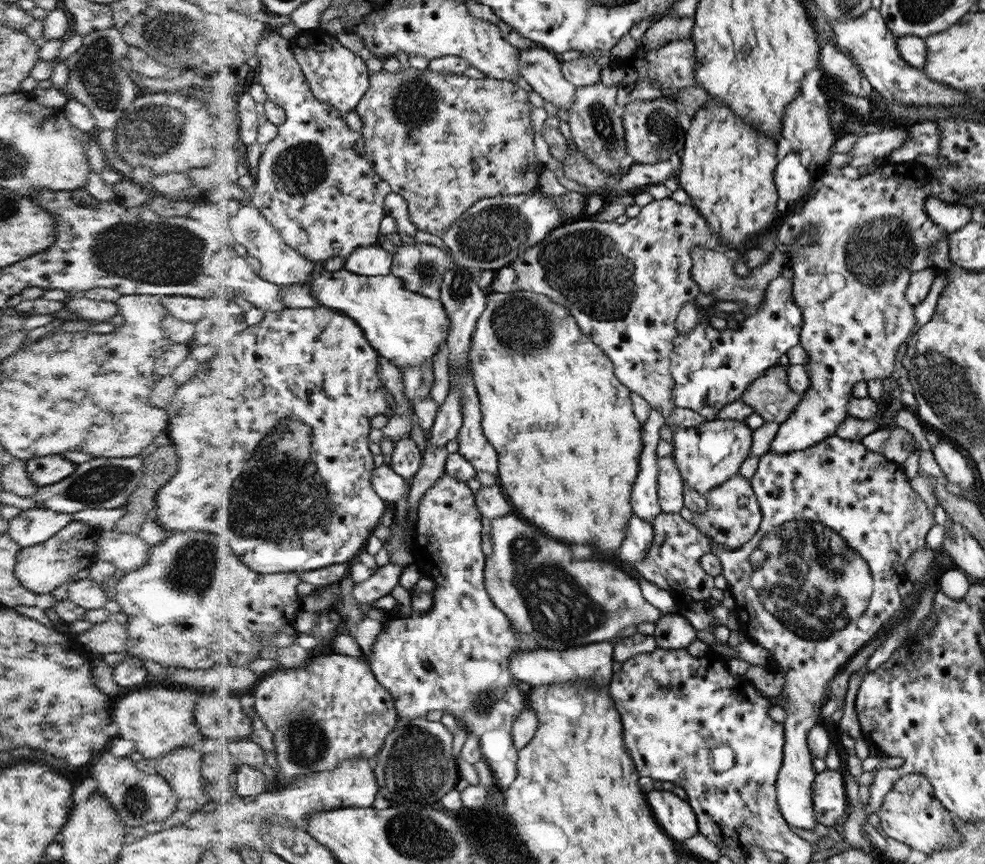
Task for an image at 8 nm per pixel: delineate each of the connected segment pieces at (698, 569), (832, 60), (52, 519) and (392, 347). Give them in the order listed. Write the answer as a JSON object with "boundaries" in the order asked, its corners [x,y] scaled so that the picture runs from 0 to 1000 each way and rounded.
{"boundaries":[[[[672,593],[664,598],[661,605],[664,616],[663,632],[660,633],[656,646],[644,654],[646,664],[677,683],[686,693],[692,693],[697,698],[722,696],[726,669],[715,662],[711,650],[711,646],[722,637],[719,623],[689,594],[675,595]]],[[[830,39],[830,44],[835,46],[832,79],[839,84],[855,90],[867,109],[875,112],[874,81],[860,63],[855,63],[855,59],[849,56],[841,45],[834,39]]],[[[43,586],[20,593],[9,603],[8,617],[21,633],[49,625],[73,603],[73,595],[54,593]]],[[[351,310],[335,315],[324,311],[315,326],[319,343],[328,354],[342,358],[371,380],[372,389],[387,412],[400,418],[406,426],[439,425],[447,400],[455,396],[460,372],[449,346],[418,338],[410,324],[400,316],[394,319],[370,319]]]]}

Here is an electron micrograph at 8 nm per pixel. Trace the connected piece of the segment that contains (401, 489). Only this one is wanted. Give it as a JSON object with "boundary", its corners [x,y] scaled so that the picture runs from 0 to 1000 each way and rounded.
{"boundary":[[[389,537],[382,542],[379,547],[379,558],[384,573],[396,582],[409,579],[414,573],[414,568],[418,566],[414,561],[414,556],[404,549],[397,537]]]}

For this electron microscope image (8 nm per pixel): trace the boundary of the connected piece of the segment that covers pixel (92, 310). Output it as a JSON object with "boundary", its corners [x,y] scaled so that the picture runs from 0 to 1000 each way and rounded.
{"boundary":[[[86,340],[70,341],[65,358],[72,361],[73,366],[91,372],[110,372],[120,363],[118,350],[95,347]]]}

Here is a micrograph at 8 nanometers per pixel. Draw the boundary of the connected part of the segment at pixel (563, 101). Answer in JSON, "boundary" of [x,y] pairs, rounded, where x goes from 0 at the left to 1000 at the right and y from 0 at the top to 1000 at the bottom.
{"boundary":[[[549,53],[528,57],[529,88],[553,118],[578,130],[585,100],[571,88],[566,68],[564,63]]]}

